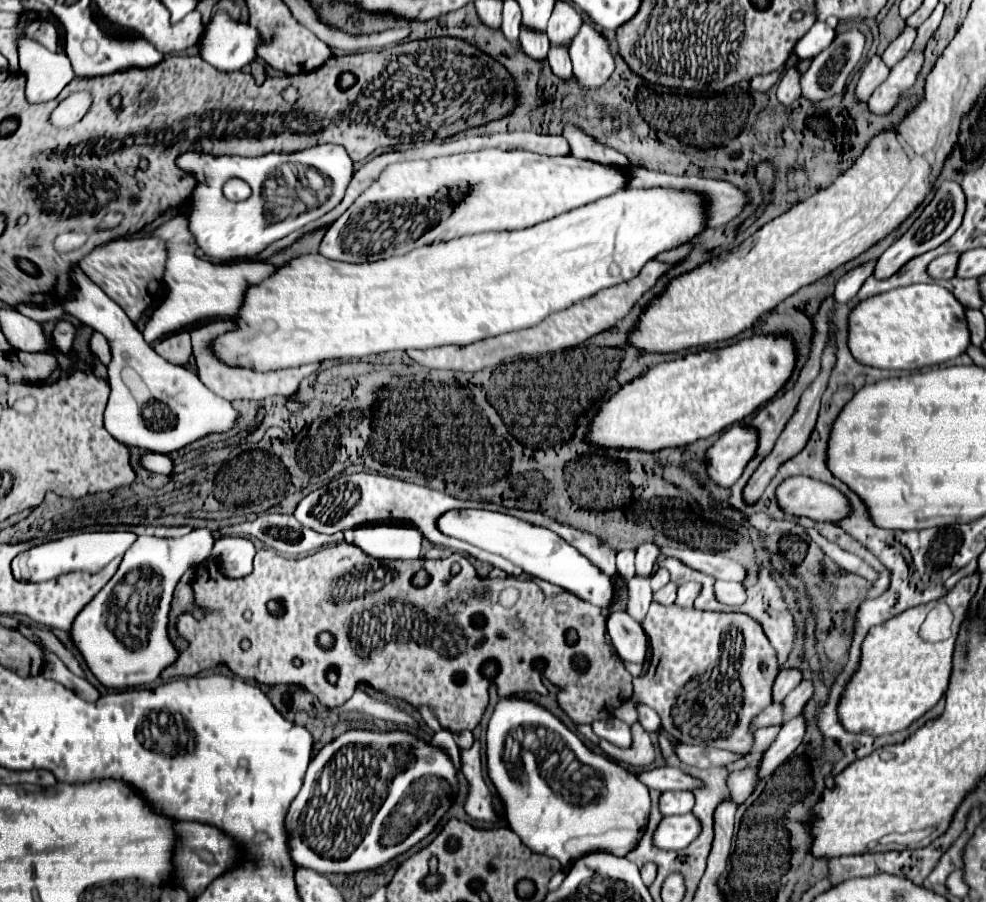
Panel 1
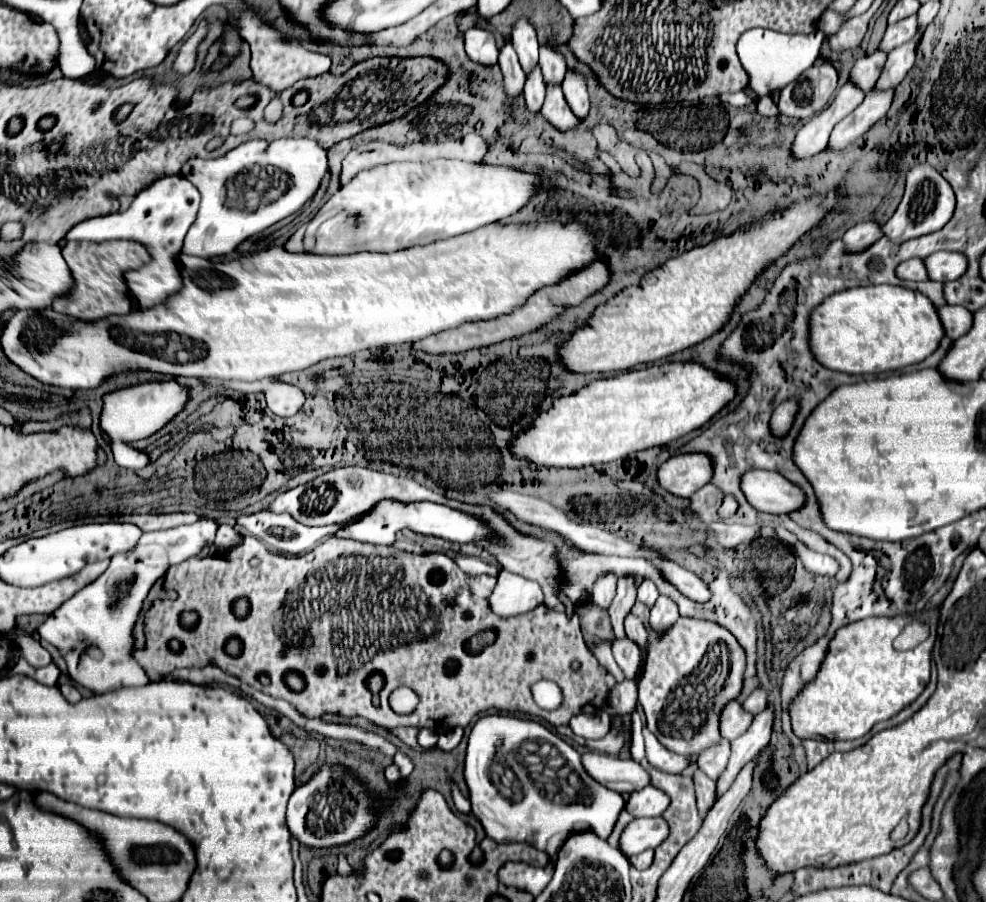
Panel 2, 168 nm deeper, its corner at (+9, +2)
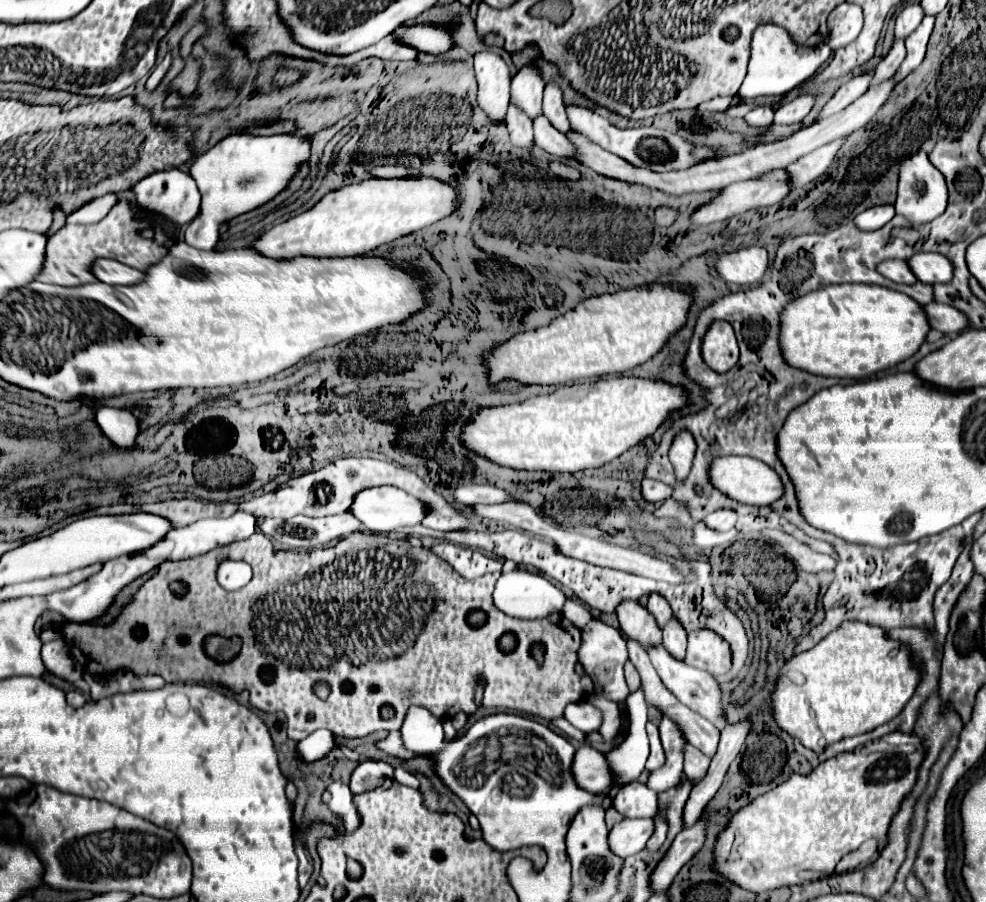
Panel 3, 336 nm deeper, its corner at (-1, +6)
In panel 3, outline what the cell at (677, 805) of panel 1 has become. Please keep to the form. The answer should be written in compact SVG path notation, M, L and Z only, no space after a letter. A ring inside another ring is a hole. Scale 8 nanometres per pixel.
M632 781L614 795L614 809L624 817L654 817L658 811L658 795L648 785Z

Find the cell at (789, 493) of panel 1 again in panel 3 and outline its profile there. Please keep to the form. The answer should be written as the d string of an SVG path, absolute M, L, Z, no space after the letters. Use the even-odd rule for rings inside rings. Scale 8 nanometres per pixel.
M720 457L712 461L710 467L710 477L716 489L720 489L724 495L748 503L748 505L756 505L756 507L764 507L764 505L772 505L774 501L778 501L784 495L784 485L782 479L776 475L776 471L772 471L772 467L768 467L766 463L760 463L758 459L752 457Z

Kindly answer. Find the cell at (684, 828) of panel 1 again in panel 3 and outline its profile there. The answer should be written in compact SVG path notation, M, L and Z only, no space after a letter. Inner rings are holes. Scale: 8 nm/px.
M624 819L616 823L608 835L612 853L618 857L630 857L646 847L646 841L654 833L654 819Z

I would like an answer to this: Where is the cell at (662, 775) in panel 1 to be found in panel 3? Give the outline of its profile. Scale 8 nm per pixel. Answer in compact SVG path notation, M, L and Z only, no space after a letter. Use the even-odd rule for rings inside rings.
M588 745L578 747L572 771L578 785L590 793L602 793L616 785L616 775L610 769L606 755Z

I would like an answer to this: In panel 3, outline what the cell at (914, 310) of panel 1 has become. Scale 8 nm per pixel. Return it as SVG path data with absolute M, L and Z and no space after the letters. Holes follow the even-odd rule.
M828 285L790 301L782 317L780 345L786 361L814 375L864 379L912 357L930 333L924 307L906 293L882 285Z

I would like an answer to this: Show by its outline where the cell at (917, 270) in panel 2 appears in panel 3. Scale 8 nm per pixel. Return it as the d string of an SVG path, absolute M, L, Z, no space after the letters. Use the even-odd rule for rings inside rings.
M902 259L884 261L884 263L878 265L878 271L884 277L888 277L888 279L892 279L896 283L908 283L908 285L912 285L912 283L918 281L916 275L912 275L912 269L908 267L908 261L902 261Z

